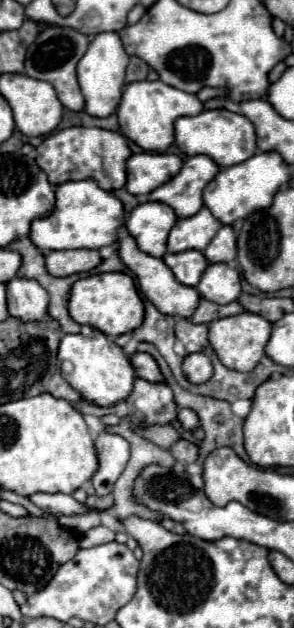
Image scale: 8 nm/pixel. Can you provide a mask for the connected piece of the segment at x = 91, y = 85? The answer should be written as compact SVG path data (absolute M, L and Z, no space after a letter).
M100 33L92 39L86 55L78 61L78 83L86 99L86 113L92 117L108 117L120 103L128 55L120 43L118 33Z

